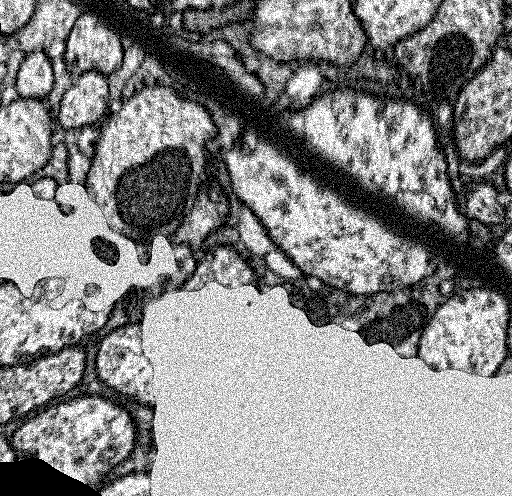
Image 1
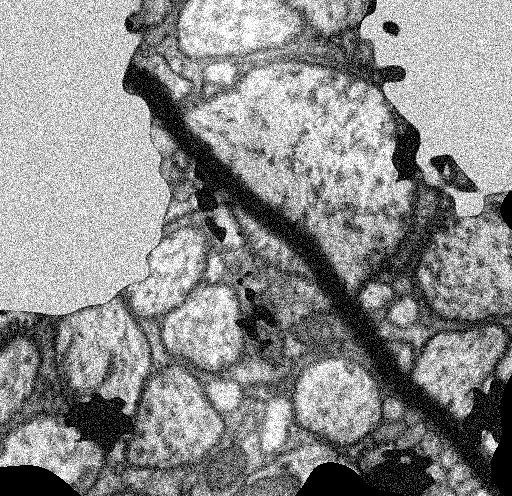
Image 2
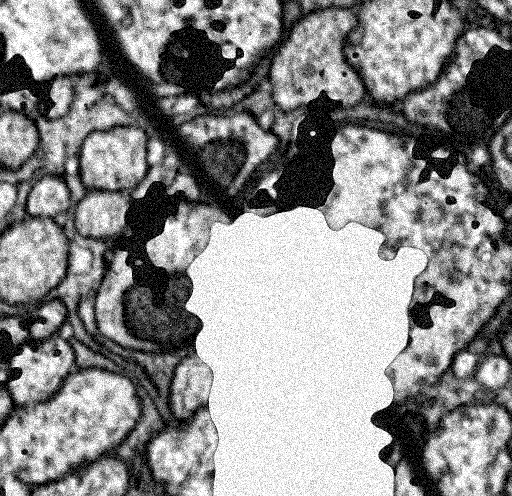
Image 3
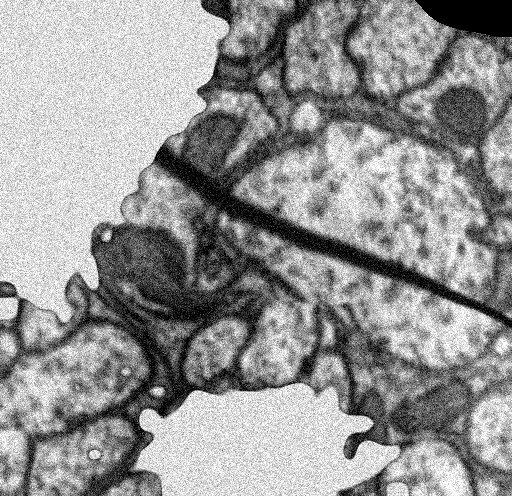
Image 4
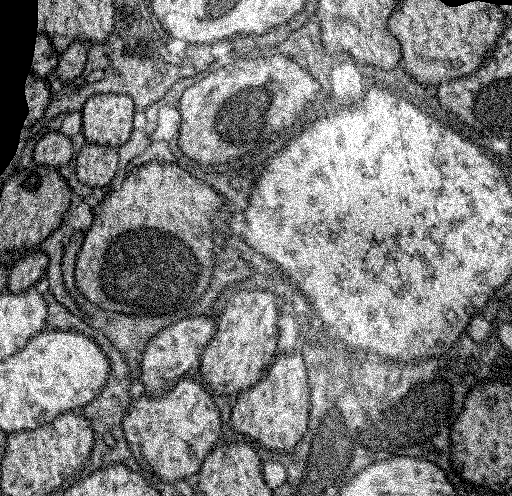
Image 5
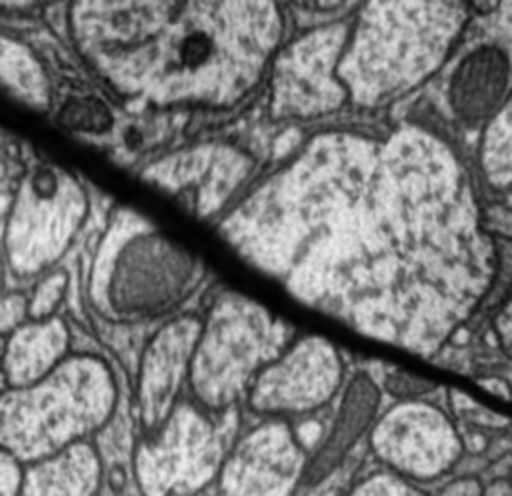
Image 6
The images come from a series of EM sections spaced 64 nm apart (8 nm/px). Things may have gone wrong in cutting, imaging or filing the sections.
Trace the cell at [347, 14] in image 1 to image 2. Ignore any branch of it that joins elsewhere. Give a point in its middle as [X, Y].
[217, 23]

